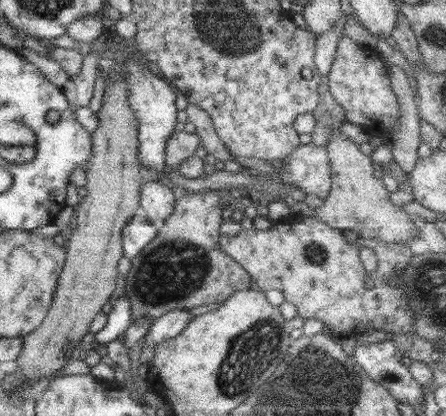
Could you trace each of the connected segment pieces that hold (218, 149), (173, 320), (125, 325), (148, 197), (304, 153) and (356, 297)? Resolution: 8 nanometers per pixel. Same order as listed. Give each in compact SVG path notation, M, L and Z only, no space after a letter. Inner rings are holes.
M189 104L187 112L189 112L191 123L195 125L195 131L197 138L200 140L200 146L205 149L207 155L222 163L232 159L233 156L229 155L223 143L217 138L209 116L205 114L201 108L195 106L195 104Z
M175 309L154 320L146 336L145 345L140 354L139 363L146 364L153 360L153 349L158 347L164 340L173 338L186 329L194 316L189 309Z
M122 294L113 304L106 325L95 334L96 342L106 346L113 340L125 336L134 323L133 313L130 300Z
M152 180L142 187L142 206L148 214L148 220L161 225L176 212L175 194L160 180Z
M300 144L282 160L279 174L284 183L295 185L319 200L324 199L330 189L331 173L323 147Z
M305 218L293 224L273 224L267 230L240 229L234 236L221 235L217 242L229 258L253 277L256 289L262 292L279 290L284 301L295 306L298 316L321 321L335 336L369 329L391 334L414 332L414 318L406 290L388 283L392 272L410 264L412 254L407 243L387 244L361 238L347 243L341 232L327 227L317 218ZM361 246L373 250L377 259L377 266L369 273L369 278L365 278L365 271L357 257ZM365 280L371 282L369 288Z

